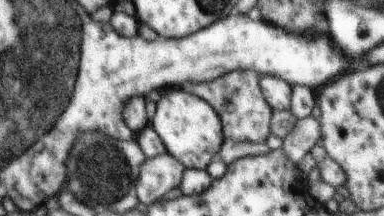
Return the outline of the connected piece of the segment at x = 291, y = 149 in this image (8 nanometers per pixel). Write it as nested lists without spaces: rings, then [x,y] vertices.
[[[310,115],[297,120],[293,130],[284,138],[282,152],[286,154],[288,162],[298,164],[302,158],[310,153],[321,139],[320,121]]]

